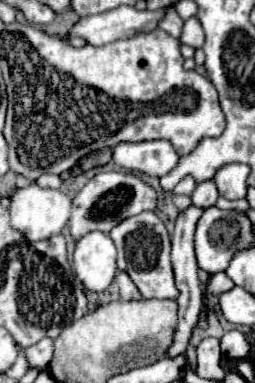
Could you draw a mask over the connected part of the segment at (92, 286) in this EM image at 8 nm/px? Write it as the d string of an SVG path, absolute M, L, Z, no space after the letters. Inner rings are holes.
M93 231L77 241L73 271L89 291L105 291L117 273L117 251L111 237Z

